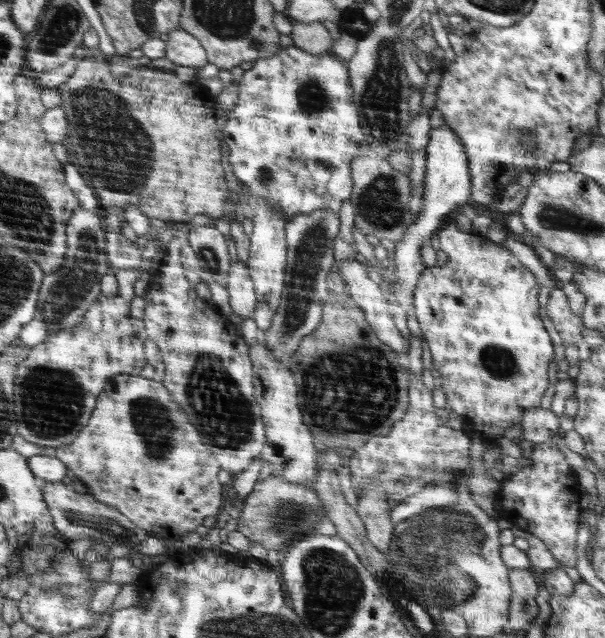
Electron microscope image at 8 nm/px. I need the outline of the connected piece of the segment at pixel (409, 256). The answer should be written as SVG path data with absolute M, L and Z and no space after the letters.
M443 124L430 131L430 139L427 143L426 178L423 185L422 212L415 215L414 222L407 228L401 241L395 241L395 261L387 265L389 272L396 275L391 289L394 291L397 303L407 314L414 311L414 289L419 281L420 273L426 268L419 250L425 241L431 239L431 235L445 216L449 215L457 205L469 203L471 197L471 176L469 162L465 150L459 141L459 137L447 125Z

